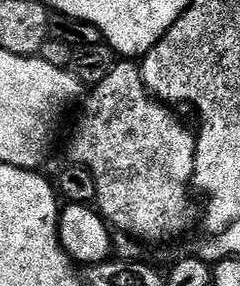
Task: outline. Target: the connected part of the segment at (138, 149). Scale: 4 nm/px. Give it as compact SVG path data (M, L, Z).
M116 62L115 65L113 66L113 70L109 70L108 76L105 77L99 84L94 85L94 87L92 87L90 91L86 93L85 99L82 101L82 104L83 104L83 117L81 117L79 120L79 128L75 128L71 132L71 158L69 158L69 160L72 165L79 165L83 168L87 168L89 174L93 176L93 182L96 184L96 196L95 196L95 200L93 204L94 204L94 207L97 209L99 215L102 216L103 219L107 221L108 225L110 225L110 227L115 230L118 230L118 228L120 228L120 230L123 232L132 232L133 235L140 236L140 238L143 240L167 240L170 238L170 236L179 236L182 234L183 231L186 230L186 228L193 227L195 224L195 220L197 224L197 208L195 212L194 202L191 201L189 197L187 197L187 188L189 192L189 185L192 183L192 180L195 174L196 133L192 131L192 129L190 132L190 130L187 129L186 126L183 125L182 122L179 121L178 118L175 117L173 113L171 113L174 111L172 111L172 109L168 107L168 105L152 97L151 93L148 92L147 87L145 86L145 82L143 81L143 73L141 71L140 65L135 62Z

